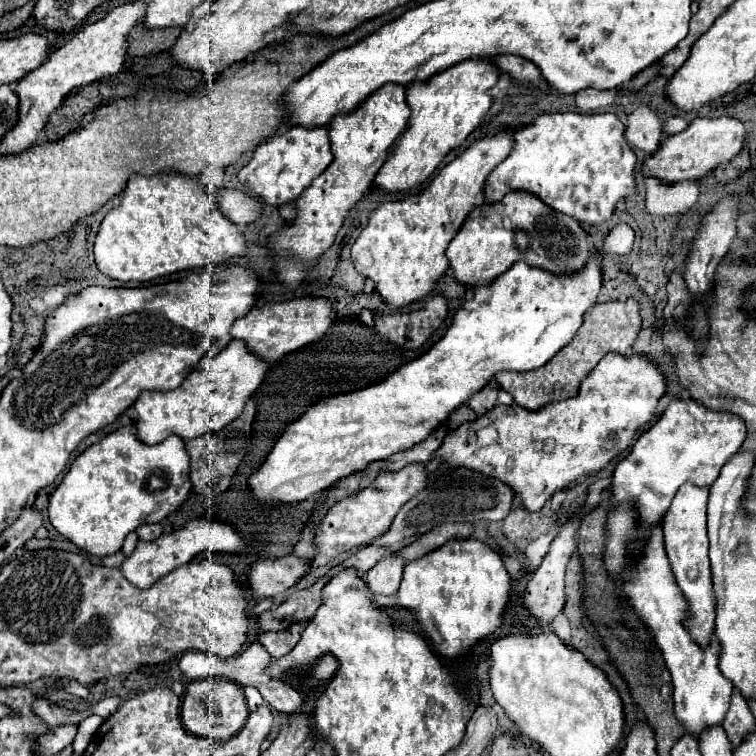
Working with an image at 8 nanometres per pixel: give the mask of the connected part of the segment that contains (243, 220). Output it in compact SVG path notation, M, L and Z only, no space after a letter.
M220 188L220 190L210 190L210 194L220 204L220 212L242 230L250 222L258 220L262 214L262 202L242 190Z

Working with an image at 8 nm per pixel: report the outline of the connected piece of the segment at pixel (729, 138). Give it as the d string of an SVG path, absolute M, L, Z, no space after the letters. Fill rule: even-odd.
M720 116L720 118L696 118L684 132L668 136L658 152L654 152L646 164L644 174L656 176L664 182L682 182L682 180L700 180L720 164L730 162L734 156L740 154L746 142L746 128L744 122L734 116Z

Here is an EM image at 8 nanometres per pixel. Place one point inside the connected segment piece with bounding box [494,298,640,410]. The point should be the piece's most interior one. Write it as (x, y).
(613, 325)

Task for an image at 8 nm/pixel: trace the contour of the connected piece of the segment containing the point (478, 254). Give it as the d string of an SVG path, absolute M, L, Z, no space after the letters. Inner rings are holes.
M514 190L514 192L508 192L500 202L476 206L446 248L446 256L450 260L450 270L454 278L466 286L488 286L494 278L498 278L502 272L506 272L506 268L510 268L518 260L538 268L546 268L554 274L576 272L584 266L590 252L592 252L592 246L590 246L588 234L584 232L578 220L562 212L554 212L538 196L526 190Z

